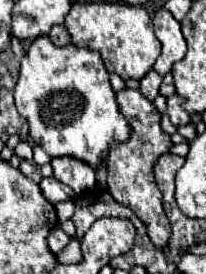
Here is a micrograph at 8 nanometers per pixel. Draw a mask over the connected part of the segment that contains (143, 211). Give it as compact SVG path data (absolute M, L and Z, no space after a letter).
M135 89L119 91L117 93L117 103L121 107L121 113L127 117L133 133L131 133L129 141L115 143L111 147L109 167L107 167L109 193L117 203L133 209L133 213L145 223L151 243L157 249L163 249L163 247L167 247L167 241L171 237L171 223L169 223L167 215L163 211L163 205L161 205L163 195L161 195L161 191L155 183L153 165L157 163L157 159L163 153L167 153L173 147L173 143L171 143L171 137L161 129L161 113L139 91L135 91Z

